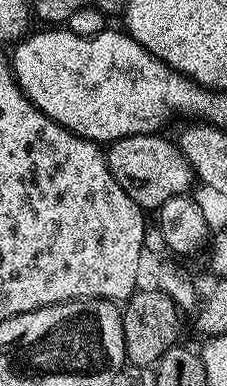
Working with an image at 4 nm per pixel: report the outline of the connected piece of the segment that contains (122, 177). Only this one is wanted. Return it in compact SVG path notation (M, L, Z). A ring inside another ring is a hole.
M130 135L111 142L106 149L110 175L114 175L118 187L122 187L122 191L126 191L126 195L130 195L130 199L145 211L158 210L168 199L187 194L194 185L192 168L179 148L160 136L164 135Z

